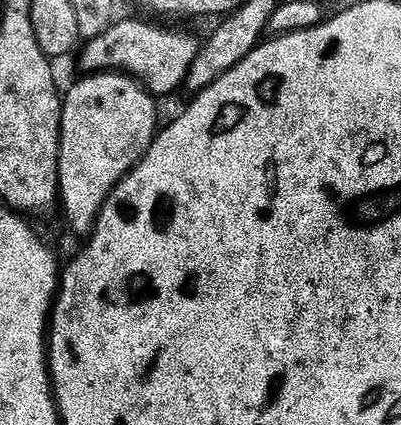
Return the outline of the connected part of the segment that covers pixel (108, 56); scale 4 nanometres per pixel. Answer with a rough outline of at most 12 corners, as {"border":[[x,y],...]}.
{"border":[[118,20],[85,41],[86,74],[127,73],[154,98],[184,86],[193,33]]}

